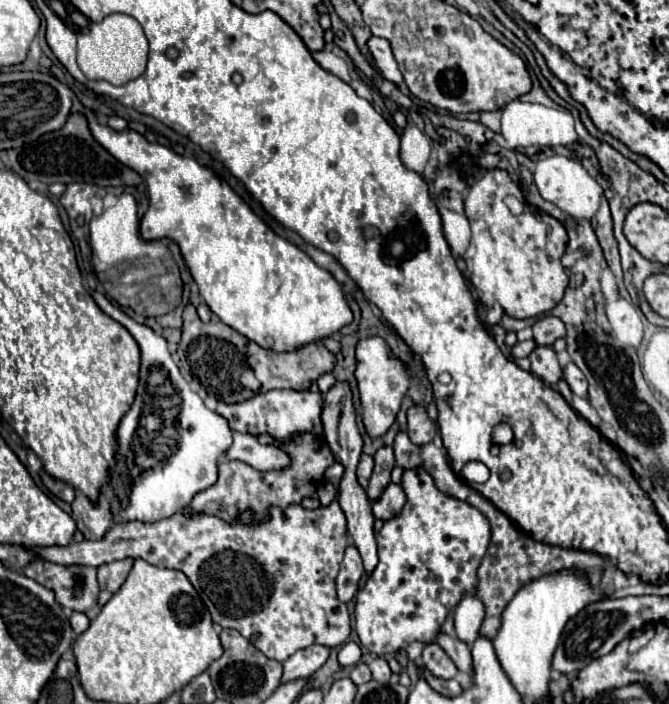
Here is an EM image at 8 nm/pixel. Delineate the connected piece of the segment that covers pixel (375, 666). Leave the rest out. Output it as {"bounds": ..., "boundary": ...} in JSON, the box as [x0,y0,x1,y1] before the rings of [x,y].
{"bounds":[370,657,392,683],"boundary":[[[376,657],[372,663],[370,663],[370,671],[372,671],[372,679],[380,681],[380,683],[386,683],[392,675],[390,667],[388,667],[388,661],[384,657]]]}

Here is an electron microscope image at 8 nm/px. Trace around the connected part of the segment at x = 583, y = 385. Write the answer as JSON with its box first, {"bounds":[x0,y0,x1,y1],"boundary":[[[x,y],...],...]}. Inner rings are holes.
{"bounds":[564,363,588,397],"boundary":[[[568,363],[566,367],[564,367],[564,379],[566,379],[566,383],[570,385],[570,389],[572,389],[572,393],[576,393],[578,397],[588,397],[588,383],[586,383],[586,377],[584,377],[584,373],[574,365],[574,363]]]}

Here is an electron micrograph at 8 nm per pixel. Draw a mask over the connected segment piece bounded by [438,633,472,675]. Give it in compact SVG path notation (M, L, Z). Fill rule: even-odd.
M440 633L438 645L448 653L448 657L454 661L458 671L464 671L464 673L472 675L472 655L470 655L470 649L468 649L466 643L458 641L456 637L448 637L448 635Z

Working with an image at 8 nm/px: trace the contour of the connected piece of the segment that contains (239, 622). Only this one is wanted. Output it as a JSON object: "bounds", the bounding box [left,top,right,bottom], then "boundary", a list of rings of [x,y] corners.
{"bounds":[34,499,350,661],"boundary":[[[334,499],[328,507],[318,507],[308,511],[300,505],[290,505],[286,509],[270,509],[270,519],[260,525],[250,525],[246,521],[238,521],[234,525],[214,517],[214,515],[192,515],[184,517],[176,513],[158,523],[146,525],[140,521],[132,523],[116,523],[100,541],[80,541],[70,543],[66,547],[36,547],[34,551],[42,555],[42,559],[58,563],[58,565],[92,565],[98,567],[102,563],[110,563],[116,559],[142,557],[150,565],[168,567],[182,571],[194,589],[200,593],[206,603],[212,621],[220,627],[236,629],[242,637],[250,639],[256,649],[260,649],[266,657],[276,661],[286,661],[300,649],[306,649],[314,643],[336,647],[346,643],[350,635],[350,615],[346,603],[336,597],[336,573],[340,569],[340,561],[344,557],[344,549],[348,547],[348,531],[346,517],[340,509],[338,499]]]}

